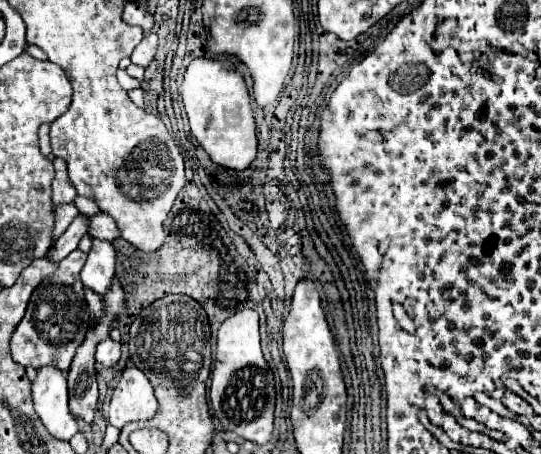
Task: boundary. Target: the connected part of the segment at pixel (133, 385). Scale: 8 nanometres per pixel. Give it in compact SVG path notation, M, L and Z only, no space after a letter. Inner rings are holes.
M135 366L125 368L111 398L109 424L115 428L123 428L129 422L151 420L157 410L159 402L147 376Z

